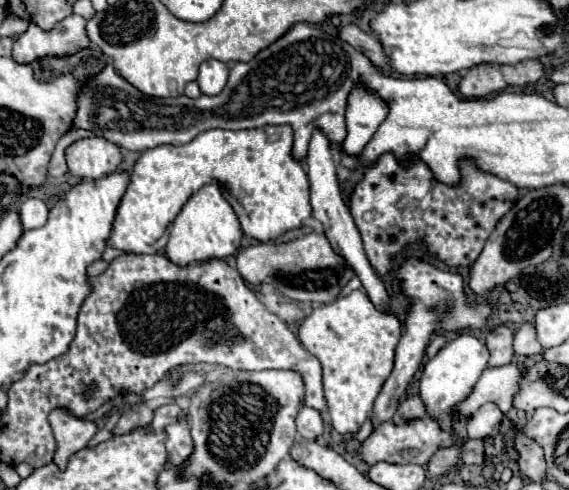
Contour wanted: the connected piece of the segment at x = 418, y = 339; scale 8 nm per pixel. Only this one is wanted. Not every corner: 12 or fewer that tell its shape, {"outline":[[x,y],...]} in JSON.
{"outline":[[408,259],[398,277],[412,301],[394,369],[370,411],[390,421],[434,331],[482,327],[458,273]]}

